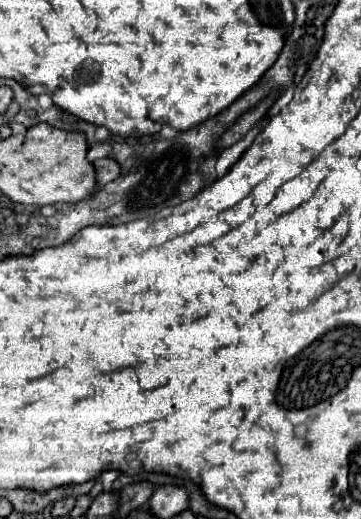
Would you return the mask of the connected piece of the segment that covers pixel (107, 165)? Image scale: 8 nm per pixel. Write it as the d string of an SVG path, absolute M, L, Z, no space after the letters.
M111 157L97 159L97 161L93 161L93 165L95 165L95 171L97 171L97 183L101 187L115 181L121 175L119 163L115 163L115 159L111 159Z

